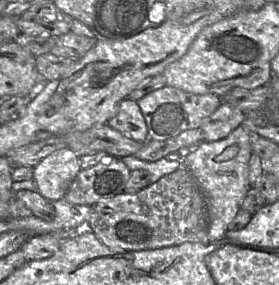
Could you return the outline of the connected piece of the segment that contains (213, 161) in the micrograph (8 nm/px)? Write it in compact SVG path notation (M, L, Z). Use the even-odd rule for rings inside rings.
M239 125L222 140L200 142L190 150L182 165L193 175L206 200L210 242L226 239L229 224L240 210L242 199L251 187L248 168L252 154L250 141L252 135L252 132Z

